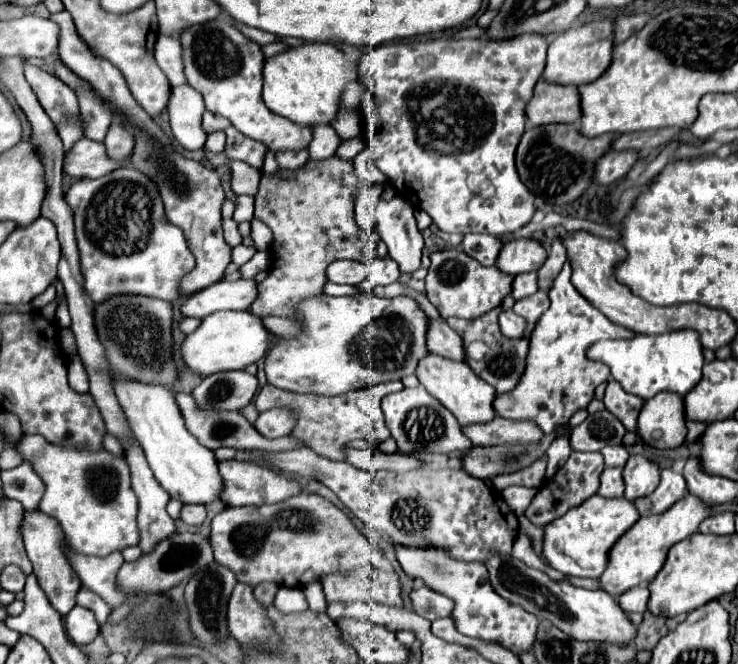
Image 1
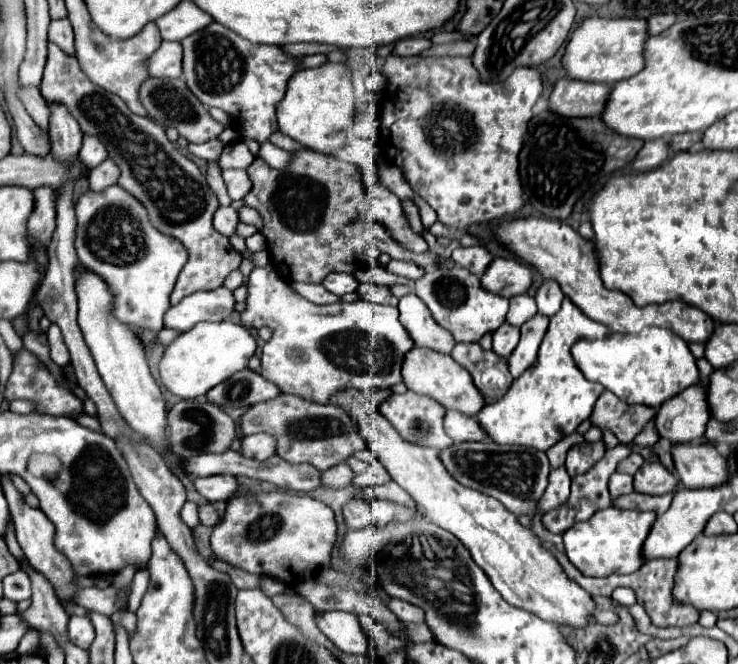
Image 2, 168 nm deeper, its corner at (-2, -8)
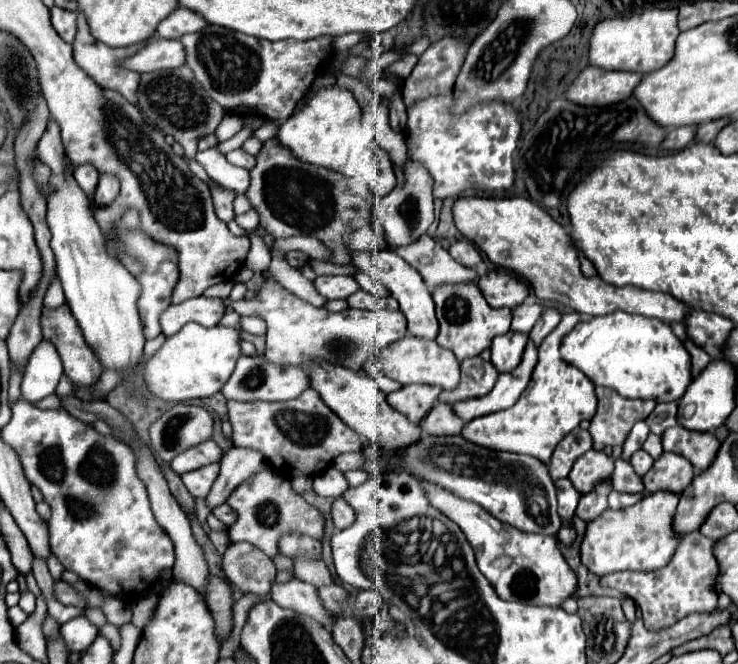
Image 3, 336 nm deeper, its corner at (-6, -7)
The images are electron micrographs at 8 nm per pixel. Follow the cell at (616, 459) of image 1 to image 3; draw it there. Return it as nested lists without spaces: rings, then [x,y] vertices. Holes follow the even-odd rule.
[[[638,450],[638,452],[634,452],[634,454],[632,454],[630,464],[632,464],[632,468],[634,468],[634,472],[636,472],[638,476],[644,476],[644,474],[652,468],[654,460],[652,460],[652,456],[650,456],[650,454],[646,454],[644,450]]]

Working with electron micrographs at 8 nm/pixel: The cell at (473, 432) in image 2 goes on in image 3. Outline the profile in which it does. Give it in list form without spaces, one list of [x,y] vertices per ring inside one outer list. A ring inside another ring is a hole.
[[[440,402],[436,404],[430,414],[424,418],[424,422],[420,424],[420,428],[428,434],[460,434],[462,432],[462,418],[458,418],[452,410],[452,404],[448,402]]]

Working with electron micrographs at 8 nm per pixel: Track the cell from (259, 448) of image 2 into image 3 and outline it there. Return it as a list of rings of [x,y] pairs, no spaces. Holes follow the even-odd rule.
[[[232,446],[222,462],[220,462],[220,476],[216,478],[210,494],[206,496],[206,504],[210,508],[220,506],[226,502],[226,498],[246,480],[250,480],[254,474],[268,470],[268,462],[264,454],[258,454],[258,450],[250,448],[238,448]]]

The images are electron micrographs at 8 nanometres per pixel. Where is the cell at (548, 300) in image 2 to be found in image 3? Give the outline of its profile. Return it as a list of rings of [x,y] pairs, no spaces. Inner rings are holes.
[[[546,308],[542,318],[536,322],[536,326],[530,332],[530,338],[534,340],[534,344],[540,346],[540,342],[558,326],[558,322],[560,322],[560,312],[556,308]]]

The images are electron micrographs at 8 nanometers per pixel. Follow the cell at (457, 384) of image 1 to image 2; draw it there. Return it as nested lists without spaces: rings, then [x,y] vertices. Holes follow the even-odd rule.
[[[412,347],[404,355],[402,363],[402,381],[404,385],[420,395],[430,395],[432,399],[438,399],[446,409],[456,409],[466,415],[476,415],[482,409],[482,393],[474,387],[470,373],[460,367],[450,355],[428,349],[428,347]]]

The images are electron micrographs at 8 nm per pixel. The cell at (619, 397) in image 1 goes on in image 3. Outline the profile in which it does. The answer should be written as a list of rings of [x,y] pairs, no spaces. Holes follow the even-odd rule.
[[[596,386],[598,410],[590,420],[588,432],[594,438],[594,448],[622,446],[626,434],[630,434],[634,422],[644,420],[656,406],[652,400],[628,400],[610,388]]]

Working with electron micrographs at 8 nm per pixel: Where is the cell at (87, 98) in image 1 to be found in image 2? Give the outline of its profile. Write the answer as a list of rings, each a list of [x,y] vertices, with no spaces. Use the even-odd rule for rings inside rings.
[[[84,135],[84,145],[78,153],[78,159],[82,163],[82,167],[86,167],[86,171],[98,167],[104,159],[106,159],[106,147],[102,147],[102,141],[90,137],[90,135]]]

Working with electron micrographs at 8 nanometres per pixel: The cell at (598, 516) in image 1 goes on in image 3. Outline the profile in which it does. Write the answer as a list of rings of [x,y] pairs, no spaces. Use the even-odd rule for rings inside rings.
[[[660,490],[646,496],[642,502],[622,508],[604,510],[594,522],[586,524],[584,538],[580,542],[580,560],[596,576],[604,576],[618,570],[650,572],[666,566],[680,542],[672,530],[674,510],[678,506],[678,494]]]

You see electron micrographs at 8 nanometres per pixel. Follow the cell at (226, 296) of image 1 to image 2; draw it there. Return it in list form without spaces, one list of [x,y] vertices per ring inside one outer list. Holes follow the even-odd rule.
[[[218,287],[214,291],[196,291],[164,313],[164,327],[184,333],[200,321],[222,321],[232,311],[234,297],[226,287]]]

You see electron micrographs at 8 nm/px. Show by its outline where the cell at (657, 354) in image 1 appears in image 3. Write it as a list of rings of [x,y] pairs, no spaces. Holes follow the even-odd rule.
[[[614,312],[576,324],[562,340],[562,358],[582,370],[596,386],[606,386],[624,398],[676,402],[692,382],[692,358],[666,322]]]

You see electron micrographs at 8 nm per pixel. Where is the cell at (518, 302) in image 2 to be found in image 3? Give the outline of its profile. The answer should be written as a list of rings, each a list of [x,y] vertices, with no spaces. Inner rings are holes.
[[[524,302],[512,310],[512,316],[514,316],[512,330],[528,334],[534,328],[534,324],[538,322],[538,318],[542,316],[542,306],[532,304],[532,302]]]

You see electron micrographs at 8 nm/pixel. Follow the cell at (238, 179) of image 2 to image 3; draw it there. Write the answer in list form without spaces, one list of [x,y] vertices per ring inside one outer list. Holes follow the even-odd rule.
[[[216,148],[198,152],[196,160],[202,164],[202,168],[208,172],[208,176],[214,182],[218,182],[218,184],[222,184],[226,188],[232,188],[238,194],[240,194],[240,188],[248,188],[248,184],[250,184],[248,170],[232,166]]]

